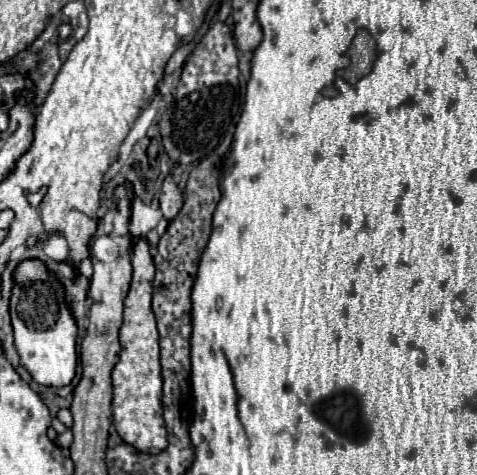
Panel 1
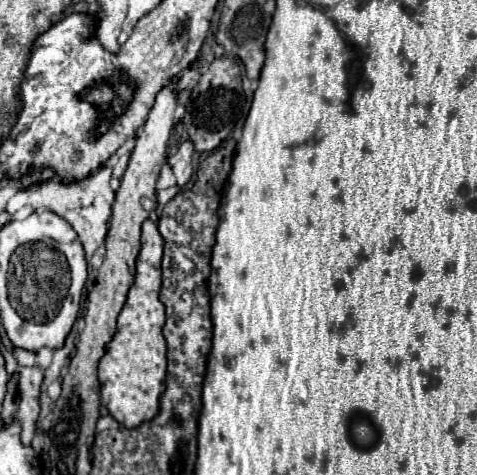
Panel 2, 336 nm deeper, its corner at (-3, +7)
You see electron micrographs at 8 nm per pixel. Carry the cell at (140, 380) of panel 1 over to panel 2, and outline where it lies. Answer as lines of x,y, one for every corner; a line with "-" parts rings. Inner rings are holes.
147,219
141,233
141,251
137,257
135,283
127,293
127,301
117,317
117,331
105,347
105,355
99,361
101,403
109,409
121,425
133,429
145,421
151,421
159,413
159,397
165,389
167,371
167,343
163,337
165,307
159,301
161,289
161,255
163,237
157,225

